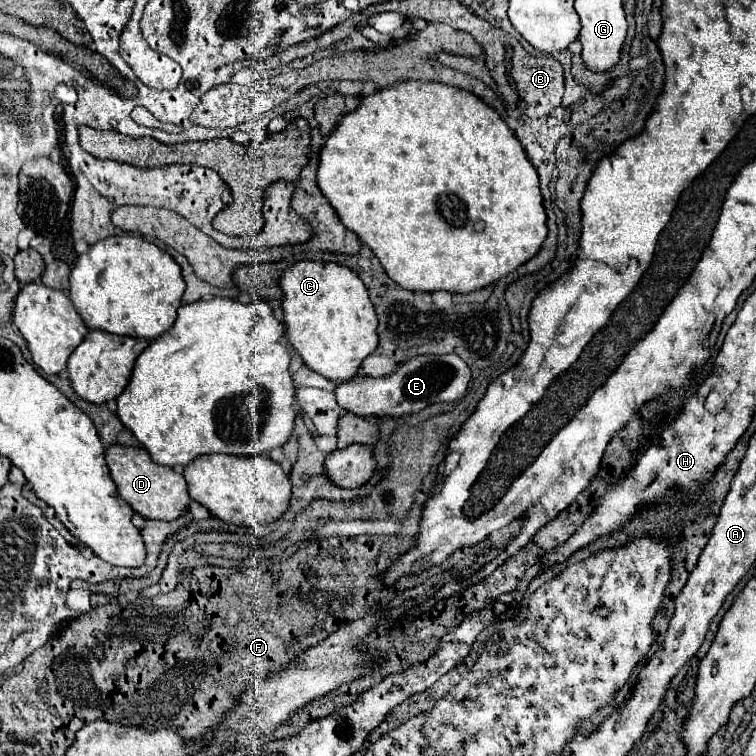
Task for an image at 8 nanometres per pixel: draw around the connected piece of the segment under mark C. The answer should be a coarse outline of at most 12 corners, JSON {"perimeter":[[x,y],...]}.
{"perimeter":[[283,273],[285,335],[305,365],[353,379],[379,345],[357,273]]}

